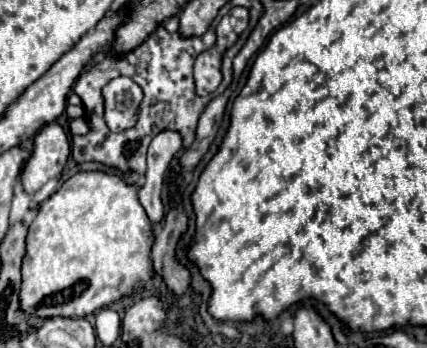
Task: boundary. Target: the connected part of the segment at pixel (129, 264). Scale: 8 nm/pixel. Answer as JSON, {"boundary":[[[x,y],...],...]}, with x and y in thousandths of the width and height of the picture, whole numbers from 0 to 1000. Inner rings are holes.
{"boundary":[[[239,491],[178,497],[94,589],[84,629],[66,652],[61,733],[52,744],[52,825],[42,848],[47,888],[70,911],[178,917],[225,899],[290,848],[323,842],[328,819],[361,790],[351,750],[356,698],[356,652],[347,652],[347,624],[337,618],[309,532],[290,532],[272,503]]]}

